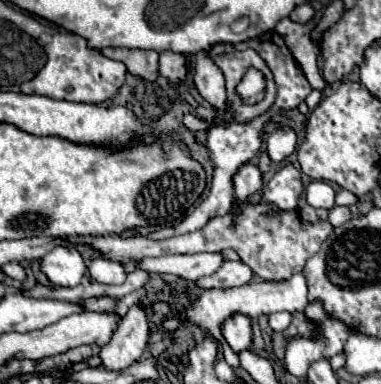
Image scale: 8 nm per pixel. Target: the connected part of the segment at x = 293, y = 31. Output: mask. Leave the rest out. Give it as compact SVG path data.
M283 18L275 30L283 36L285 44L291 48L291 54L299 62L301 70L305 72L305 78L311 84L311 88L323 90L325 80L321 78L317 64L315 64L319 56L319 48L309 38L309 32L313 30L313 26L315 26L315 20L309 24L297 24L291 18Z

